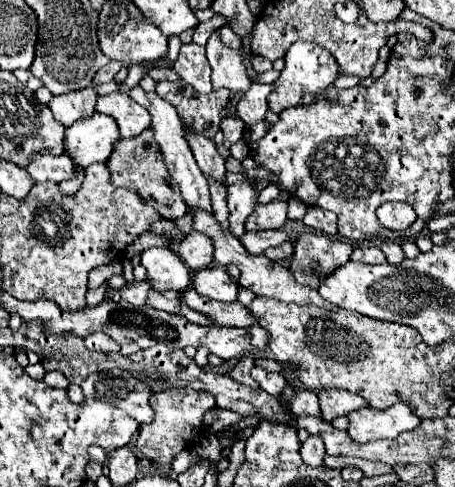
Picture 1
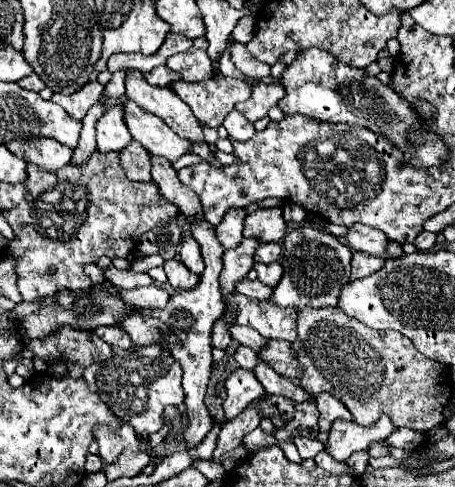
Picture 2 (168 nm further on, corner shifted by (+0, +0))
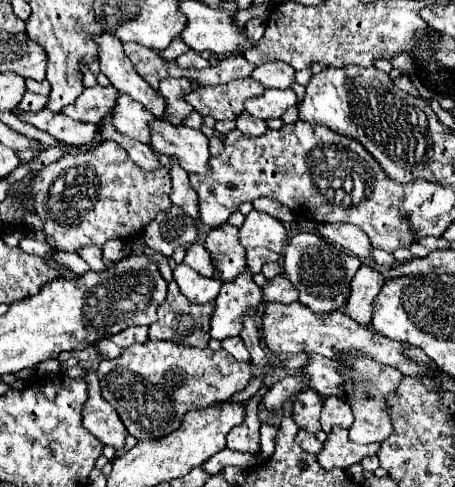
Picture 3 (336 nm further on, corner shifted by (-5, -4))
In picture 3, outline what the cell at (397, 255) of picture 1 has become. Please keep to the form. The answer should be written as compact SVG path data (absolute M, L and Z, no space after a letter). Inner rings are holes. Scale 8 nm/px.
M334 223L334 225L318 225L318 233L340 245L346 253L358 257L360 261L366 261L370 257L370 253L374 251L374 247L370 245L370 239L366 233L360 231L360 227L348 225L348 223Z

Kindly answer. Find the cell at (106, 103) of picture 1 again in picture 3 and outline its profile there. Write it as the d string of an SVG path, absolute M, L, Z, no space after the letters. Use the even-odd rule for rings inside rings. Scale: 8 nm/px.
M152 119L150 123L150 145L160 155L176 159L188 173L208 171L208 137L202 131L186 125L172 125L164 119Z

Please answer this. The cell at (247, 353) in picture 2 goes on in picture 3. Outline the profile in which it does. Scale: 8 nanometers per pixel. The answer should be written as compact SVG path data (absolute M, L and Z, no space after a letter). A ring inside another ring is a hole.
M232 337L232 339L228 339L228 341L222 341L222 347L232 355L232 357L236 357L238 361L250 361L250 353L248 353L248 349L244 347L244 343L242 343L242 339L240 337Z

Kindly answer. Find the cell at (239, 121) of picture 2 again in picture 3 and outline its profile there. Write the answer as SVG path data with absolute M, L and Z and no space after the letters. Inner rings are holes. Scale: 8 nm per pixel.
M244 111L244 113L236 119L236 129L242 131L242 133L246 133L246 135L250 135L250 137L260 137L260 135L264 135L264 131L266 131L266 123L260 121L260 119L256 119L256 117L252 117L250 113Z

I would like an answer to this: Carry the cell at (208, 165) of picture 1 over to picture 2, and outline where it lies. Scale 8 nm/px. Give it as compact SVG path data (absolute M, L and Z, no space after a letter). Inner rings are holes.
M127 71L125 75L125 97L135 101L141 109L161 117L177 135L191 143L203 141L199 121L169 87L153 87L145 81L143 73Z

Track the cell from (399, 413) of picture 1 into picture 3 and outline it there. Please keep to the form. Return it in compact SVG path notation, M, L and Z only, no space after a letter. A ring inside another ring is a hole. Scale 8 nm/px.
M332 427L328 439L324 441L324 449L318 453L318 463L324 469L332 469L332 467L346 469L354 463L360 463L360 459L366 455L376 455L378 449L380 449L378 443L368 443L368 445L354 443L348 437L348 429Z

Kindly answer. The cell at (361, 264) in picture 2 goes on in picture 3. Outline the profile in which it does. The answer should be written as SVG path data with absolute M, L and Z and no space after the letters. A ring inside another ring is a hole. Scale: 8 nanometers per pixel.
M362 263L358 269L358 275L352 279L352 291L350 291L350 303L346 305L346 315L350 315L356 323L364 325L370 321L370 303L378 295L384 275L382 271L370 267L368 263Z

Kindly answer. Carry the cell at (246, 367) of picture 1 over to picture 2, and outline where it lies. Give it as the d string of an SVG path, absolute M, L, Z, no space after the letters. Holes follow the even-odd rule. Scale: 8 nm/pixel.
M237 369L231 373L231 377L225 381L227 399L223 401L225 419L235 419L253 399L261 397L265 391L261 383L257 383L257 377L251 371Z

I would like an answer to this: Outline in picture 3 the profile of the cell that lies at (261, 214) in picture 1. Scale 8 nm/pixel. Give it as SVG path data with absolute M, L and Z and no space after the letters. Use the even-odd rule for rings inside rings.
M252 211L246 215L244 225L240 227L240 243L244 249L254 249L254 247L266 247L274 253L282 253L286 245L286 229L284 225L264 213L264 211Z

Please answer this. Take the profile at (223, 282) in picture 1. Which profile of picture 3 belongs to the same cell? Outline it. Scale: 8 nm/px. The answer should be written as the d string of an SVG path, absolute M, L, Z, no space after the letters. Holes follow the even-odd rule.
M278 275L272 283L262 287L262 301L276 301L276 303L292 303L296 301L296 291L290 287L290 281L284 275Z

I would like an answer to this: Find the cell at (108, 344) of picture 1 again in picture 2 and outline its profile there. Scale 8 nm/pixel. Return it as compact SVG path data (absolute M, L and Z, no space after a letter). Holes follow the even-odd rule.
M97 327L95 335L101 337L105 343L117 345L121 349L133 347L133 341L129 339L129 335L125 335L125 331L121 331L121 327Z

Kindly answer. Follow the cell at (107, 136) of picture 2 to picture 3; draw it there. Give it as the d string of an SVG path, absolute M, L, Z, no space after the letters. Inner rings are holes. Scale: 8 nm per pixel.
M120 95L112 113L112 125L118 133L128 135L130 139L136 139L140 143L150 143L150 129L148 121L154 119L146 107L130 99L128 95Z

